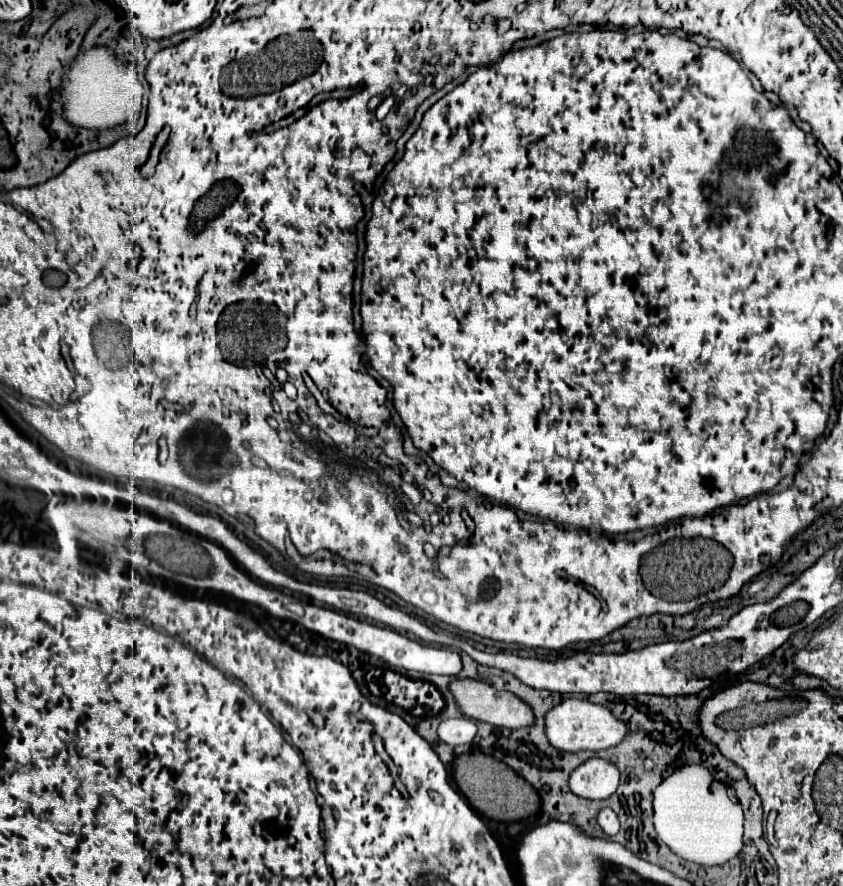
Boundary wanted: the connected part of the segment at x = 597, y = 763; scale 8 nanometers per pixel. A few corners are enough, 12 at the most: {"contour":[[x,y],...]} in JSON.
{"contour":[[590,757],[570,775],[570,791],[608,799],[620,784],[618,767]]}

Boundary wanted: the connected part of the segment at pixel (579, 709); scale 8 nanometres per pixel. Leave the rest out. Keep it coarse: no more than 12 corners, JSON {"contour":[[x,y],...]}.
{"contour":[[574,697],[546,713],[560,751],[600,751],[628,735],[606,707]]}

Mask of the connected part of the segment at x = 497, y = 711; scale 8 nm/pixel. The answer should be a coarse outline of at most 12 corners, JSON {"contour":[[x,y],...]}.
{"contour":[[454,679],[462,715],[496,727],[532,725],[514,693],[480,679]]}

